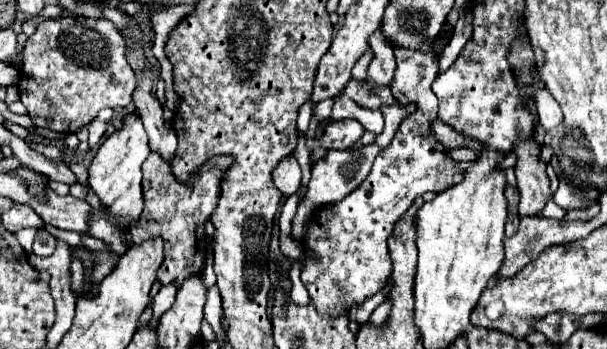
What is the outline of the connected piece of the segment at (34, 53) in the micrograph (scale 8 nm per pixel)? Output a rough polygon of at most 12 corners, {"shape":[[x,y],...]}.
{"shape":[[46,18],[20,100],[70,134],[126,108],[136,76],[116,24]]}

